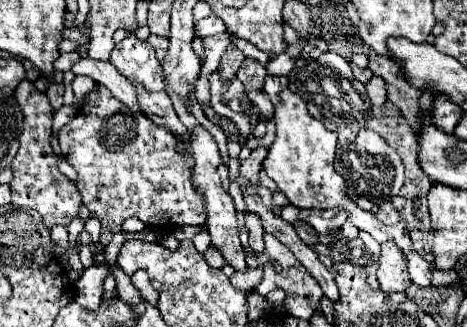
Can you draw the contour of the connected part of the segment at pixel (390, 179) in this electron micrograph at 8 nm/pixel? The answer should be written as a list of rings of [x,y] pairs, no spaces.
[[[362,129],[352,143],[336,147],[336,171],[346,179],[348,187],[358,197],[366,197],[376,205],[382,205],[398,195],[404,183],[404,165],[398,153],[390,149],[390,145],[384,143],[384,139],[370,129]]]

